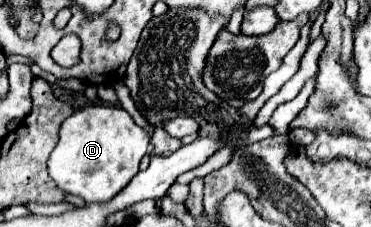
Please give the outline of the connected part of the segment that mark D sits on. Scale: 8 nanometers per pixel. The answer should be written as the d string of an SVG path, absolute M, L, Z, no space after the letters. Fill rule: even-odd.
M86 105L76 109L60 127L60 139L48 159L48 171L54 183L64 191L82 197L86 203L104 203L120 193L130 179L138 173L142 157L148 153L150 133L134 123L128 111L120 105Z

